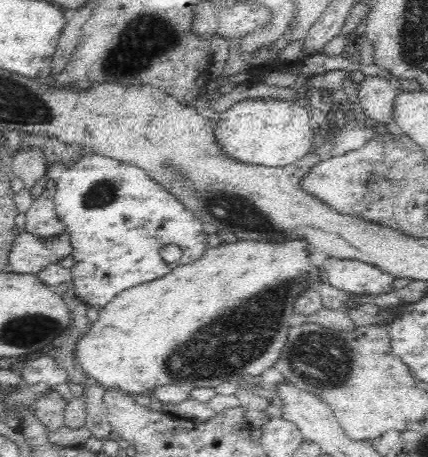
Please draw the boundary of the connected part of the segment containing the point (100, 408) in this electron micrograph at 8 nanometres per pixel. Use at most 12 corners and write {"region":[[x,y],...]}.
{"region":[[89,387],[85,426],[93,437],[110,432],[104,388]]}

